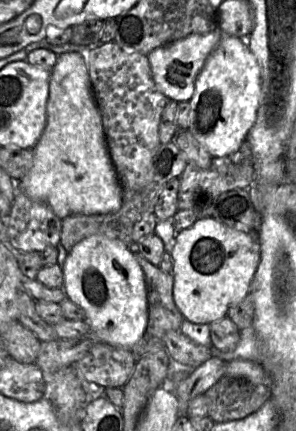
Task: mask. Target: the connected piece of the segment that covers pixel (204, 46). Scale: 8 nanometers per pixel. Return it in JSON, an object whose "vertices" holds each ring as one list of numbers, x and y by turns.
{"vertices":[[219,30,207,34,191,34,152,50,147,57,158,90,169,100,190,101,195,90,196,78,208,56,220,42,222,35,224,34]]}

